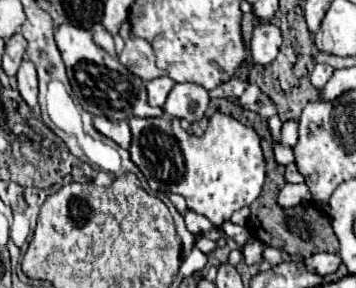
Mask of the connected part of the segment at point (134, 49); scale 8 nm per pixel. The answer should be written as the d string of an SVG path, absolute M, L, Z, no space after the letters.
M125 22L125 26L121 26L121 36L125 40L125 48L119 54L119 62L133 72L135 76L139 76L141 80L153 80L163 76L165 72L161 68L155 66L155 54L153 48L141 40L141 38L133 38L131 30L129 30L129 22Z

